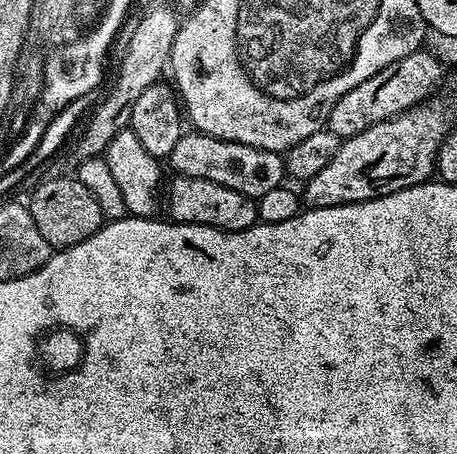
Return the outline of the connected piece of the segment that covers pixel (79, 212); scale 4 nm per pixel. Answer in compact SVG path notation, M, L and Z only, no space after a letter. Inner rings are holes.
M75 176L52 177L44 181L32 193L32 201L27 202L28 210L32 213L34 224L42 239L46 239L49 247L56 251L66 251L72 245L82 245L86 239L97 236L105 224L102 207L98 207L94 195L82 187Z

